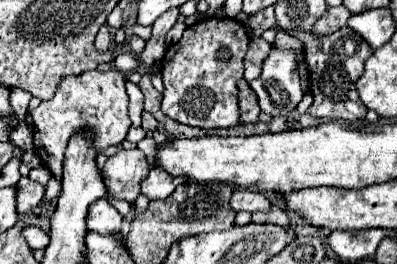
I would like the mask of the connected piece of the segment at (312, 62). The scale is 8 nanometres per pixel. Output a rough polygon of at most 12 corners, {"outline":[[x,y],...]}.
{"outline":[[344,26],[304,36],[310,114],[366,116],[356,80],[372,54]]}

